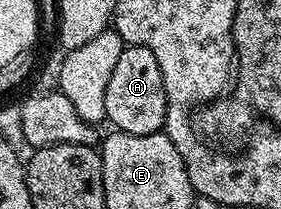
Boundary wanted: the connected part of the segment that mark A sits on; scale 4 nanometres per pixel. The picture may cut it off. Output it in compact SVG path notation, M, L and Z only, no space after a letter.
M125 45L122 56L110 74L110 83L106 86L106 118L113 121L121 133L130 135L150 135L164 129L164 120L168 110L166 87L162 83L162 71L158 59L146 47Z

